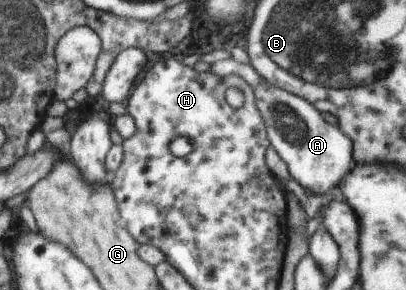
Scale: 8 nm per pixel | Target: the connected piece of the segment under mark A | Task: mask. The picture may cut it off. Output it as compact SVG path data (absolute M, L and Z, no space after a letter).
M262 79L253 91L256 105L268 125L269 139L279 157L285 161L291 177L305 189L306 194L321 195L336 191L355 164L352 139L339 126L327 123L321 111L301 96L271 87Z

